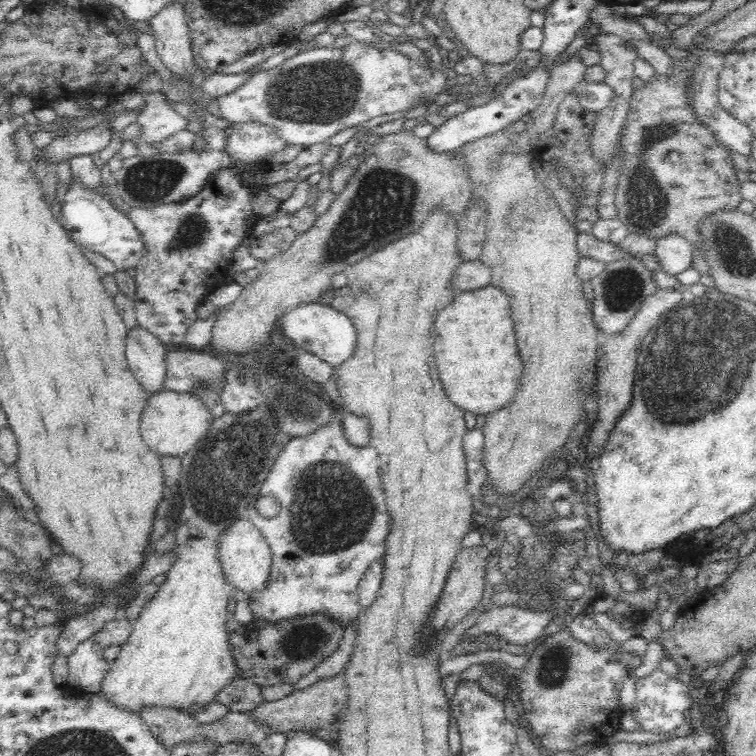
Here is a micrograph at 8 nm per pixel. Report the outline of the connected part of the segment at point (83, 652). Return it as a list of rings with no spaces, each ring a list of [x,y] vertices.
[[[88,638],[68,656],[67,683],[86,695],[100,693],[102,679],[110,666],[104,660],[104,648]]]

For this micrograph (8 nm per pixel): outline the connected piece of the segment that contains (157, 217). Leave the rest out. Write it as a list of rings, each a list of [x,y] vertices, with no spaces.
[[[244,122],[244,124],[231,123],[226,131],[226,150],[235,160],[235,166],[228,169],[222,168],[217,176],[206,187],[202,188],[196,196],[188,197],[182,202],[158,204],[156,208],[131,208],[127,213],[129,219],[139,230],[143,237],[145,252],[135,266],[135,311],[138,324],[148,329],[158,340],[172,349],[175,345],[184,342],[186,331],[194,324],[197,317],[196,306],[205,298],[208,292],[226,280],[227,268],[231,265],[234,249],[245,238],[245,232],[252,219],[260,215],[253,212],[251,200],[253,190],[242,183],[244,169],[255,170],[257,186],[265,187],[262,174],[266,172],[268,163],[266,156],[278,152],[288,145],[282,137],[277,135],[275,128],[258,122]]]

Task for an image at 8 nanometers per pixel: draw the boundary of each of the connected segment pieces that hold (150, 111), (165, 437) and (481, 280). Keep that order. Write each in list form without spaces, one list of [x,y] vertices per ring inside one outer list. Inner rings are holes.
[[[162,92],[141,93],[146,109],[137,118],[142,127],[140,137],[148,143],[159,143],[171,134],[177,133],[187,125],[186,118],[178,115]]]
[[[160,390],[148,394],[140,426],[144,442],[150,450],[156,451],[160,457],[180,457],[198,445],[198,440],[206,436],[212,422],[214,422],[212,411],[206,408],[198,397],[189,393]]]
[[[479,260],[462,261],[454,271],[449,286],[459,293],[474,291],[491,281],[491,268]]]

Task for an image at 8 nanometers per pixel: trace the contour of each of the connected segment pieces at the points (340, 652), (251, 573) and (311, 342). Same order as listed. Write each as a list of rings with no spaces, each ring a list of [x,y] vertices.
[[[354,620],[350,626],[346,626],[342,640],[340,641],[340,646],[338,646],[330,656],[326,656],[316,668],[313,668],[306,676],[302,676],[298,682],[295,682],[294,686],[296,689],[308,688],[324,678],[332,678],[332,676],[343,672],[348,660],[350,660],[352,650],[354,650],[356,623],[357,620]]]
[[[247,515],[234,520],[230,528],[218,538],[218,561],[226,581],[234,588],[250,595],[266,588],[270,576],[272,552],[266,540],[248,519]]]
[[[325,301],[298,304],[280,318],[278,326],[282,326],[284,336],[290,338],[297,348],[315,354],[334,368],[346,362],[356,348],[357,332],[353,322]]]

